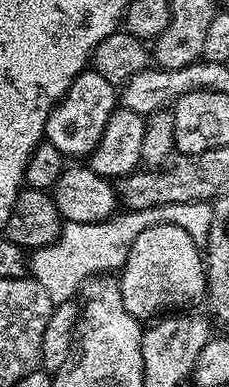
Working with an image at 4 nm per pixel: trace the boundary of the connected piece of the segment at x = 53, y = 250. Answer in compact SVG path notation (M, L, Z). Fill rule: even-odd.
M201 200L195 204L164 204L161 208L145 208L139 212L126 210L121 213L123 216L115 214L109 220L102 220L98 224L96 222L63 223L56 243L49 244L43 248L33 249L29 253L28 268L32 276L40 282L40 285L48 290L52 304L63 304L69 300L74 300L79 295L82 283L89 280L91 276L110 274L115 270L121 269L132 250L132 242L136 242L136 238L140 233L152 226L161 223L180 226L184 230L188 230L188 236L192 238L192 242L196 242L200 246L206 245L208 242L208 232L212 230L213 209L213 203Z

